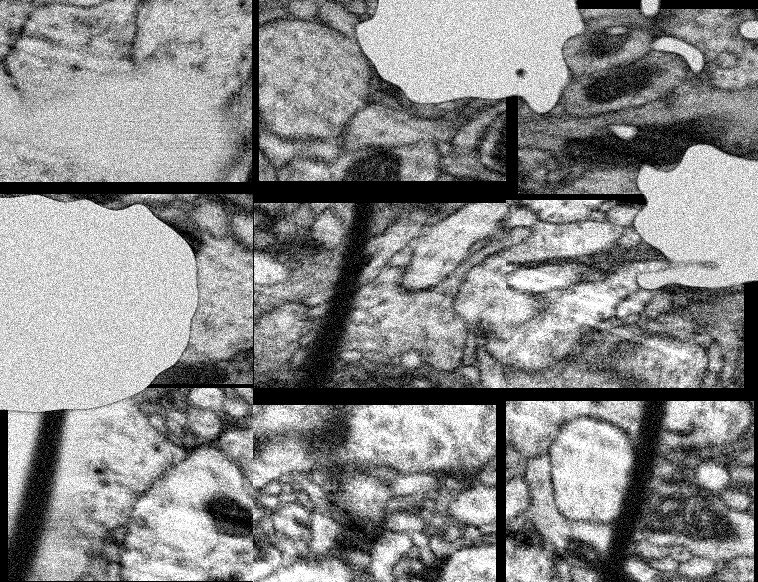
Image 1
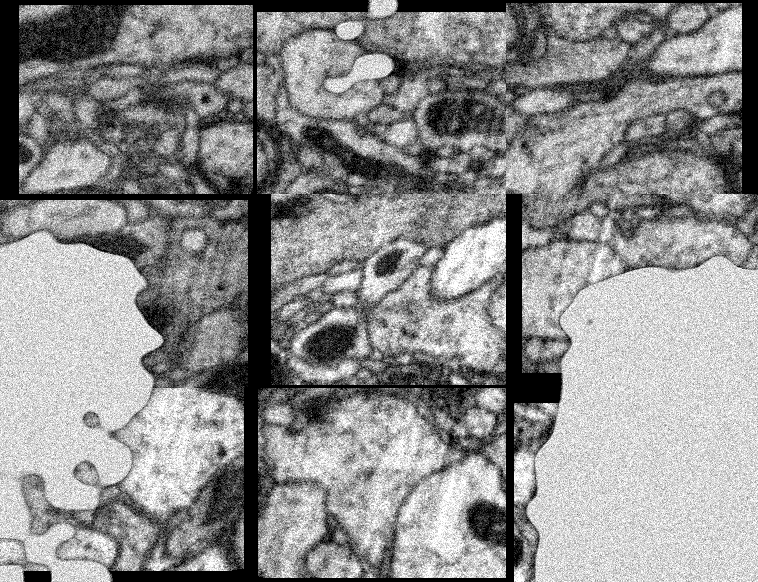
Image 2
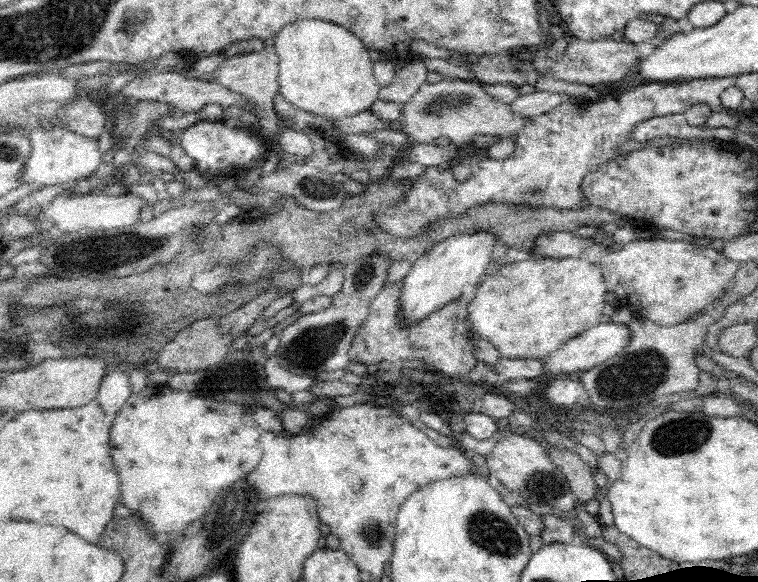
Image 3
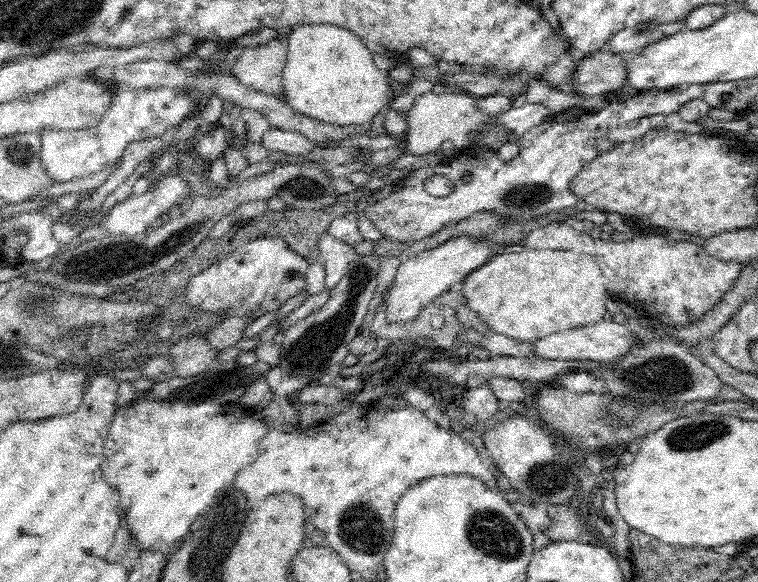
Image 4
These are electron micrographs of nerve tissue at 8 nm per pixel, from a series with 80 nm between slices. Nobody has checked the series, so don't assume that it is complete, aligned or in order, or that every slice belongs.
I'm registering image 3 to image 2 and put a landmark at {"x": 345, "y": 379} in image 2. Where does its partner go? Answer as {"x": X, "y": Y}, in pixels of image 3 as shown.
{"x": 327, "y": 382}

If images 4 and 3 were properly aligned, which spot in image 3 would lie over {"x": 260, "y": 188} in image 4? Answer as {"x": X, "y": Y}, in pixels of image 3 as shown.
{"x": 262, "y": 189}

